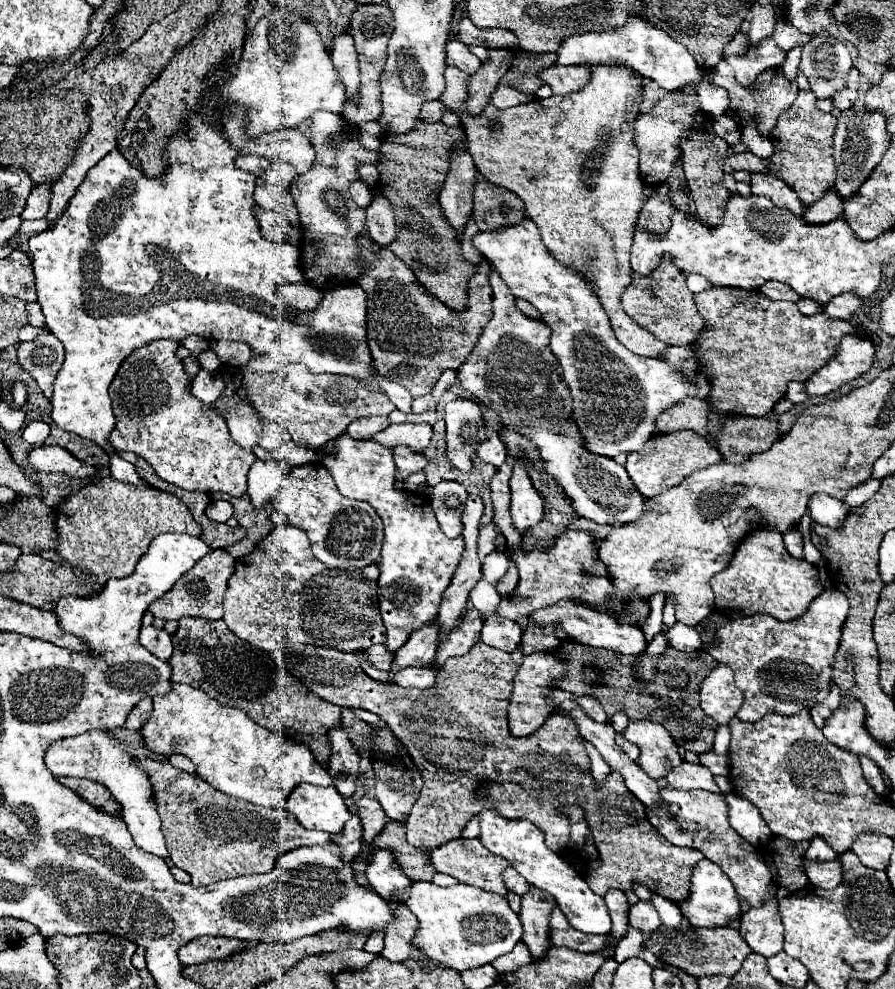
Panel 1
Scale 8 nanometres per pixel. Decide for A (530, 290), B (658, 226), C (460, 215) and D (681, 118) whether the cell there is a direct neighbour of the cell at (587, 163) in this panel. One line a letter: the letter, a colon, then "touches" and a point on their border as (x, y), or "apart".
A: touches (595, 293)
B: touches (637, 215)
C: touches (473, 161)
D: touches (637, 149)

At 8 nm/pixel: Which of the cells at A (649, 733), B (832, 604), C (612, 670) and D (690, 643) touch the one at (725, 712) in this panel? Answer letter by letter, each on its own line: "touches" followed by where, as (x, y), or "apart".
A: apart
B: touches (735, 685)
C: touches (699, 696)
D: apart

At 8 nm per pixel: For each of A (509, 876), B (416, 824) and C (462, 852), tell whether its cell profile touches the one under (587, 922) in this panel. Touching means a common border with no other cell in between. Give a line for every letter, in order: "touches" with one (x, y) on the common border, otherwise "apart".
A: touches (520, 874)
B: touches (525, 819)
C: touches (491, 851)

